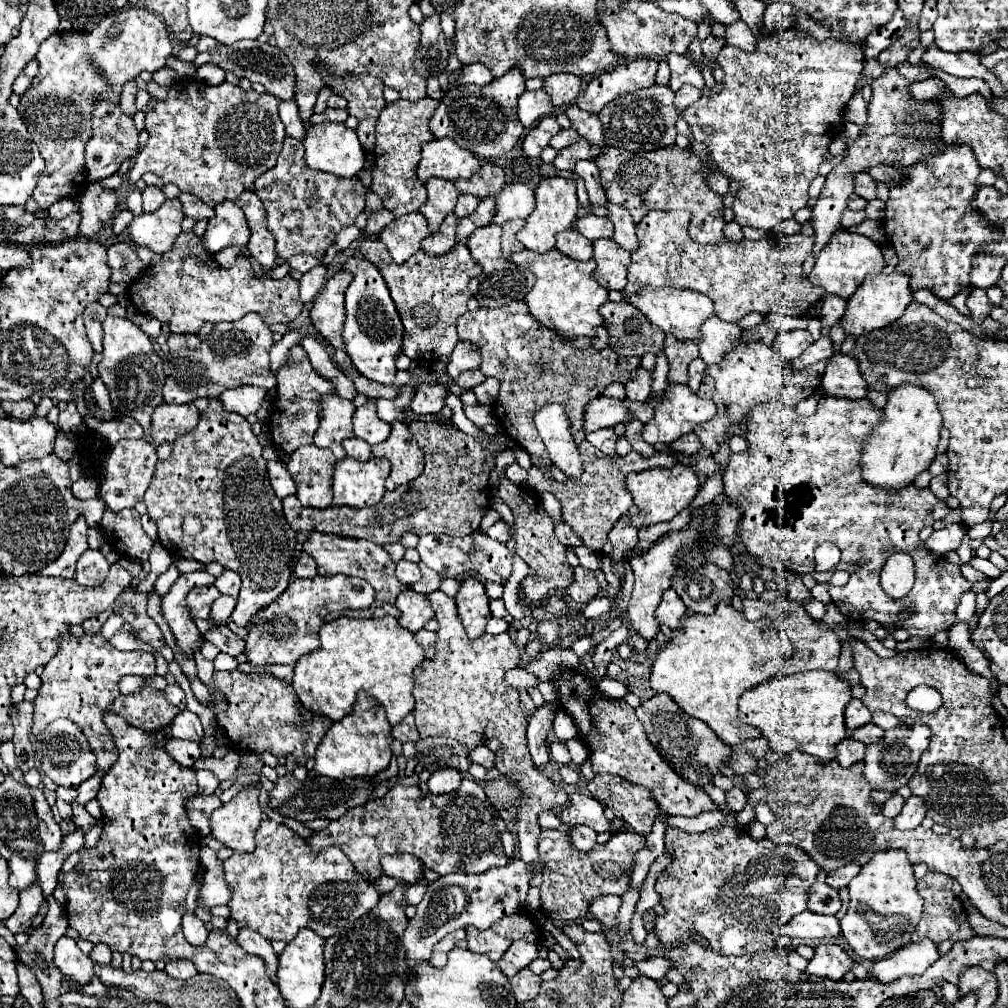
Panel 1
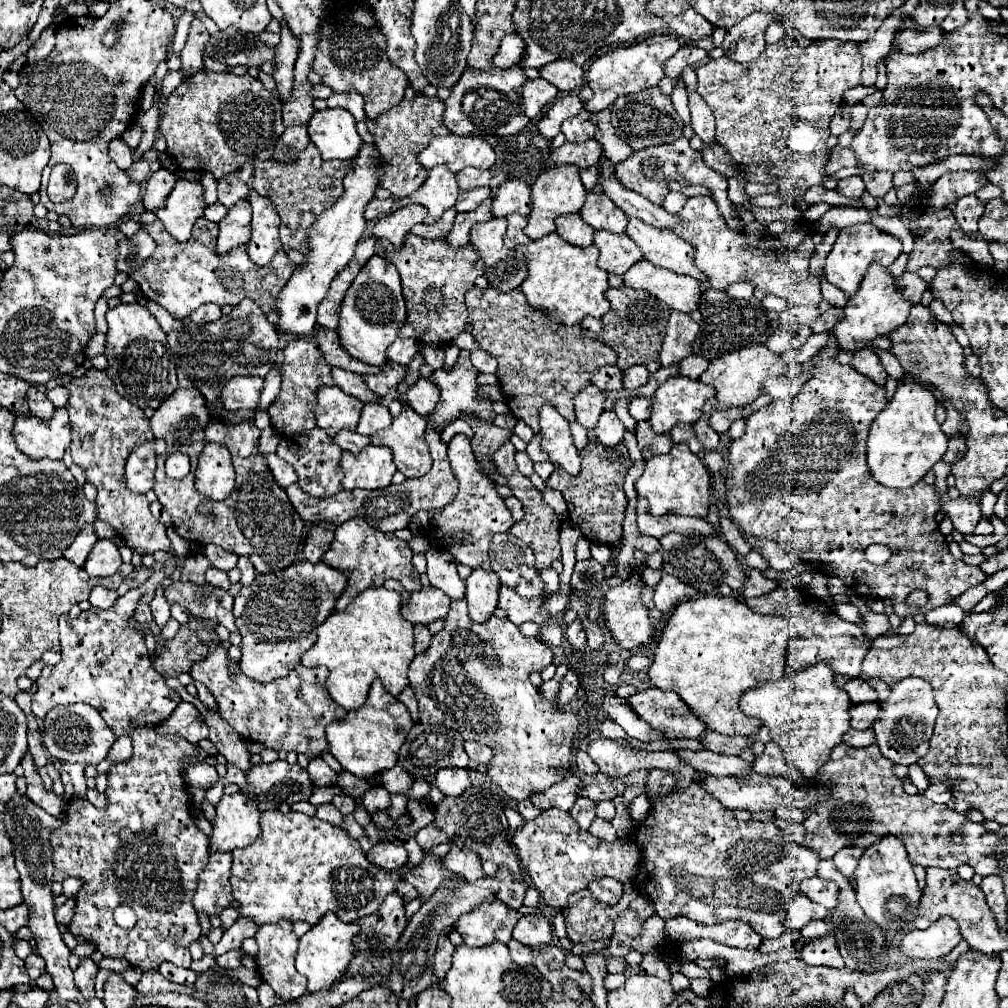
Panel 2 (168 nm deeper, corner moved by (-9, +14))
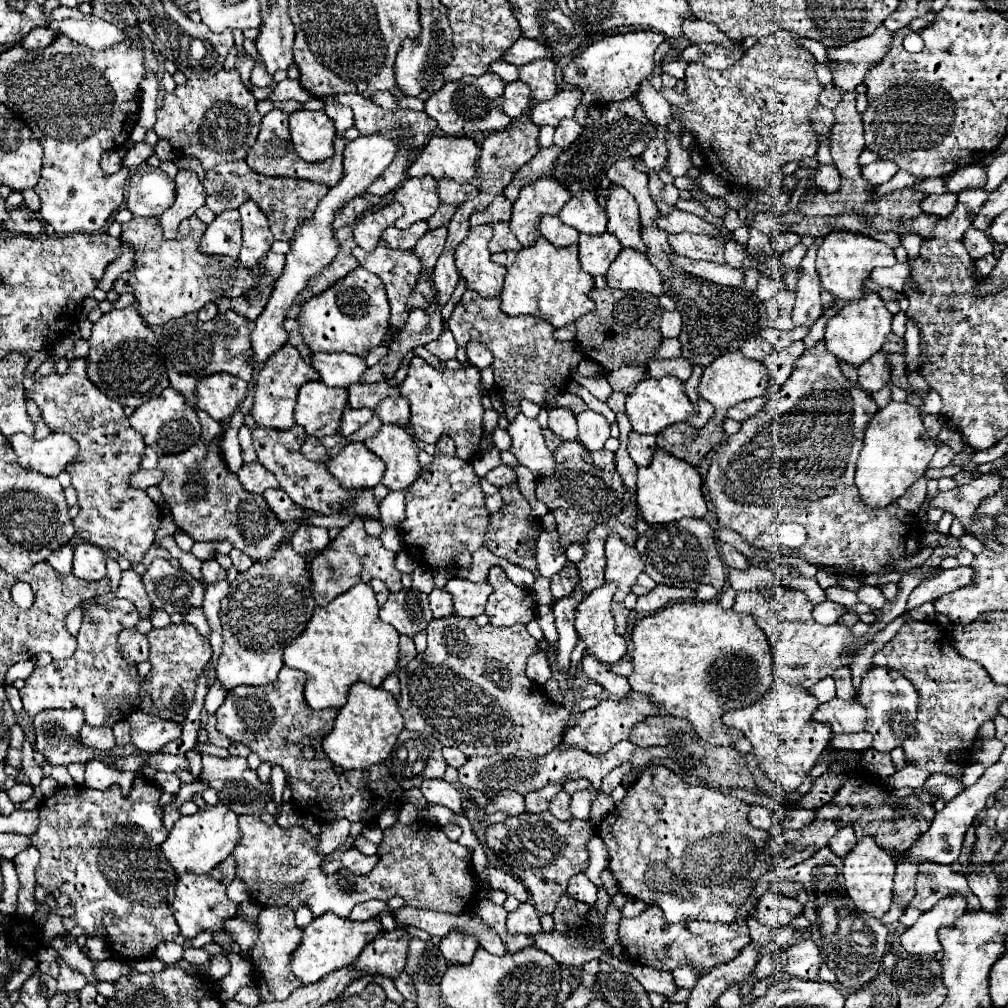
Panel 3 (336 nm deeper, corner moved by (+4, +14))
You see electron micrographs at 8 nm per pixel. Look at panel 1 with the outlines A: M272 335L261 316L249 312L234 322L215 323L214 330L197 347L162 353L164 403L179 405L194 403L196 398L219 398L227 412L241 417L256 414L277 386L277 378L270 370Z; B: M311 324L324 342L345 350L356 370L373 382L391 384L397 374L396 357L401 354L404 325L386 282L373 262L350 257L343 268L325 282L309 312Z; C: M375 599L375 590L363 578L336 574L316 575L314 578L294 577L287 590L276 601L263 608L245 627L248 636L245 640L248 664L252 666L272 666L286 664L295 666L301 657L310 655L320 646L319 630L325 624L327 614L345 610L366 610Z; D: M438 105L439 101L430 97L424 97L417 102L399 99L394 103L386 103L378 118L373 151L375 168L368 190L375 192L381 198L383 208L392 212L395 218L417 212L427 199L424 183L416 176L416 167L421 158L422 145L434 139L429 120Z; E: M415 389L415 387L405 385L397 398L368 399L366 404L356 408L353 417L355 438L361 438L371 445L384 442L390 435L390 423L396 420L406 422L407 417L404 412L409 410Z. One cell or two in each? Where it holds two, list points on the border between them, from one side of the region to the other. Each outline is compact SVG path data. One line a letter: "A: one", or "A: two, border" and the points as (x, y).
A: two, border (268, 393), (257, 385), (237, 385), (226, 389), (219, 397)
B: two, border (342, 269), (352, 275), (344, 292), (341, 338), (345, 349)
C: one
D: one
E: two, border (375, 399), (375, 413), (389, 423)

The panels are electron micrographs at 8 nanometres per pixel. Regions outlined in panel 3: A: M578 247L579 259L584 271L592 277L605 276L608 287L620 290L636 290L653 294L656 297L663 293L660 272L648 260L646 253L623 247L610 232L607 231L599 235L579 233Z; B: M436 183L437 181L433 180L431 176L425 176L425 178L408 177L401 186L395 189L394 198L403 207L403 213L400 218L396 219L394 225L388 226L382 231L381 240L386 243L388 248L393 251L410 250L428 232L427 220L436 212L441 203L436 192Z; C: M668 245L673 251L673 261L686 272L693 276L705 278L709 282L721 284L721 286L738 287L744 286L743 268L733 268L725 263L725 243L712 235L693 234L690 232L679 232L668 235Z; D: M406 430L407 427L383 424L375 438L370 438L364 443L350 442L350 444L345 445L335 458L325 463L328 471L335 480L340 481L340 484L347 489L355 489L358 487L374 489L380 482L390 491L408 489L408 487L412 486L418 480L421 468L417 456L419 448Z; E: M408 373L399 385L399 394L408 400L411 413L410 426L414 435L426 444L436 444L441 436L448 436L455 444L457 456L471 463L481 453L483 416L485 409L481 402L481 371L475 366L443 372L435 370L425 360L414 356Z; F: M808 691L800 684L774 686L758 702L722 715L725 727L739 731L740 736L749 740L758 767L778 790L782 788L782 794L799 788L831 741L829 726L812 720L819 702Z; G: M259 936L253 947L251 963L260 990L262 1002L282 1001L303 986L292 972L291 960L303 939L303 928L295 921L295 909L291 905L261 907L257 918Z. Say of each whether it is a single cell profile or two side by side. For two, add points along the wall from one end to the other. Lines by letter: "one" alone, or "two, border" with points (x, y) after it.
A: two, border (623, 247), (607, 268), (605, 275)
B: two, border (426, 221), (422, 219), (401, 229), (393, 225)
C: two, border (673, 253), (691, 259), (724, 263)
D: two, border (362, 443), (384, 465), (381, 481)
E: one
F: one
G: one

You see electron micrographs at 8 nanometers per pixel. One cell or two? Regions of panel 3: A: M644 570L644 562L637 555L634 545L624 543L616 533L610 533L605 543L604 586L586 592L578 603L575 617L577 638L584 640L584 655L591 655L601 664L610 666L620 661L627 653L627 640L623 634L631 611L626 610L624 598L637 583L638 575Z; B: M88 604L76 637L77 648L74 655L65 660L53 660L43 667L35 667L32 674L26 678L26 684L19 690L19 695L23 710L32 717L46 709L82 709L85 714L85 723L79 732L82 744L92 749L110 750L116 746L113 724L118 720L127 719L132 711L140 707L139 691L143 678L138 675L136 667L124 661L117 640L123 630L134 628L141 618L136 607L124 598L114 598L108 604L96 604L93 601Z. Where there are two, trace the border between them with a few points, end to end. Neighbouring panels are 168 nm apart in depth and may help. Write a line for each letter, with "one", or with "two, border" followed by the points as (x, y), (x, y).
A: two, border (605, 583), (612, 582), (616, 587), (611, 597), (610, 611), (614, 629), (622, 635)
B: two, border (85, 723), (93, 726), (109, 725), (111, 727)

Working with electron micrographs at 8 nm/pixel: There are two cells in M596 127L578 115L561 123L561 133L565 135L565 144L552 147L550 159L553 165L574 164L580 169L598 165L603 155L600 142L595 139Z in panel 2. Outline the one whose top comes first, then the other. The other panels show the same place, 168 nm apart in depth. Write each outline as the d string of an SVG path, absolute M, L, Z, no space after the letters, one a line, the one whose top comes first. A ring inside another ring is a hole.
M578 115L561 123L561 133L565 135L566 142L586 142L595 137L596 127L589 121Z
M595 137L586 142L566 142L557 148L552 147L550 159L553 165L574 164L580 169L598 165L603 155L603 148Z

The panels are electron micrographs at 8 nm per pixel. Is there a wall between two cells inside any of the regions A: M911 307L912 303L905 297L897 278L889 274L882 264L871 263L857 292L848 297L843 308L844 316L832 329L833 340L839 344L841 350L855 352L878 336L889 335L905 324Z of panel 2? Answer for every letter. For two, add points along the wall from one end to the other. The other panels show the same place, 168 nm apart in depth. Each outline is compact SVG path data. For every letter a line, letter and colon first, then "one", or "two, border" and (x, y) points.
A: one

